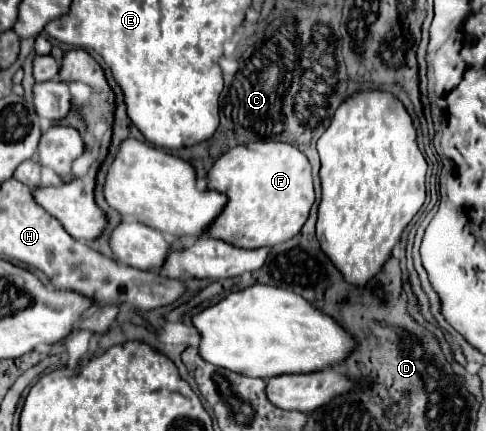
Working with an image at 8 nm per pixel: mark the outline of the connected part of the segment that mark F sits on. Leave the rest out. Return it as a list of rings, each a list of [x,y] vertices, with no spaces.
[[[281,141],[247,143],[229,149],[209,169],[207,189],[227,195],[223,211],[207,227],[207,233],[241,249],[275,247],[289,241],[301,231],[315,201],[307,157],[297,147]]]

